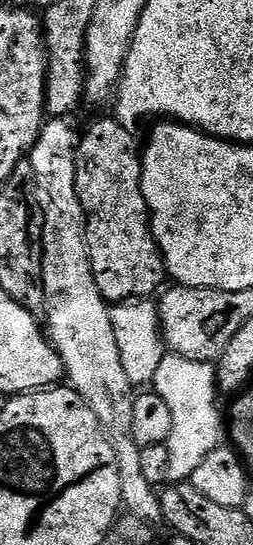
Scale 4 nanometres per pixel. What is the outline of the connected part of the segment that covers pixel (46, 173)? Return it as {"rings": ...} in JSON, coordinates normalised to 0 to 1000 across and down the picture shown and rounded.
{"rings":[[[194,217],[162,235],[154,257],[138,257],[138,264],[107,284],[107,294],[123,301],[123,316],[138,316],[138,360],[154,367],[170,404],[170,528],[178,530],[170,583],[178,576],[186,618],[225,642],[225,651],[241,655],[241,666],[257,677],[253,692],[269,706],[340,738],[360,756],[375,756],[391,778],[431,798],[431,813],[455,822],[490,934],[522,949],[557,952],[561,960],[632,960],[640,956],[636,917],[625,901],[597,888],[581,888],[581,879],[565,873],[549,846],[557,820],[534,815],[534,800],[518,800],[518,769],[534,758],[526,747],[534,710],[526,699],[502,690],[498,679],[486,677],[470,631],[455,631],[455,602],[439,602],[439,580],[431,578],[435,556],[419,554],[415,545],[391,536],[375,521],[375,506],[360,499],[352,450],[336,439],[336,391],[328,374],[312,367],[312,352],[296,345],[312,239],[300,239],[281,226],[273,217]]]}

